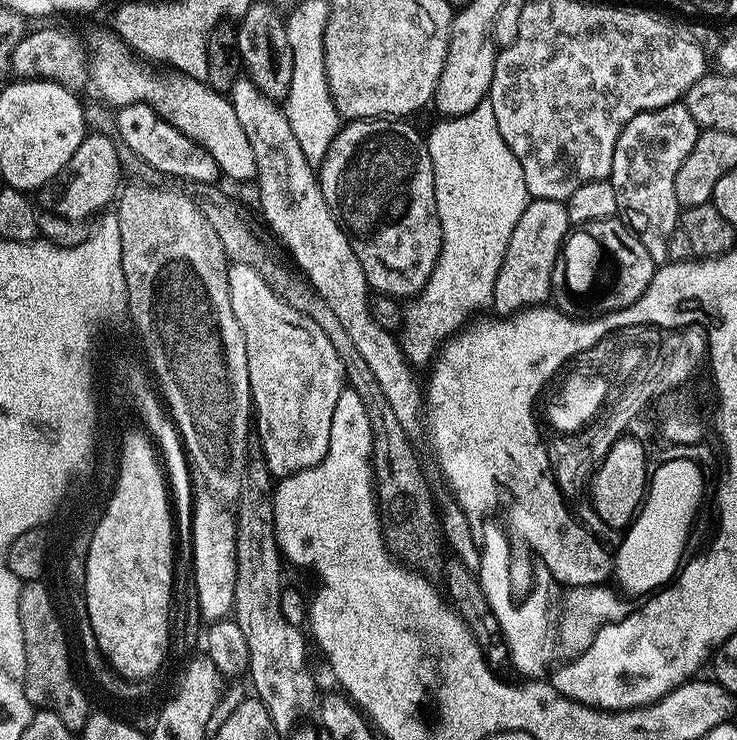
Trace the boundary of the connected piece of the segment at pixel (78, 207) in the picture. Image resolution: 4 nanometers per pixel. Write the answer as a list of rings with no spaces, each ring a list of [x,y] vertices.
[[[108,134],[85,135],[82,146],[74,150],[74,158],[70,158],[70,162],[66,162],[66,166],[62,166],[62,170],[58,170],[54,178],[50,178],[50,182],[46,182],[38,189],[39,207],[55,216],[81,222],[87,221],[89,219],[87,216],[95,217],[103,213],[107,209],[104,207],[108,203],[109,205],[113,203],[121,187],[120,154],[116,150],[117,143],[114,140],[113,143],[112,140],[113,137]]]

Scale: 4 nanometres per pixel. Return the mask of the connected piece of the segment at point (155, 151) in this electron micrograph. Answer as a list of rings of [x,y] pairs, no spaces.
[[[131,104],[119,109],[115,122],[117,137],[121,138],[119,141],[128,146],[133,157],[146,162],[159,175],[182,178],[195,185],[215,185],[221,179],[222,173],[214,158],[176,127],[170,126],[148,104]]]

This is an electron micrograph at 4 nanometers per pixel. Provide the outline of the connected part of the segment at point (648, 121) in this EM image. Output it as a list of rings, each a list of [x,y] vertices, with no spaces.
[[[677,102],[630,118],[614,146],[610,183],[618,198],[619,215],[658,266],[669,263],[670,234],[680,223],[682,209],[678,194],[674,194],[674,178],[682,162],[686,162],[686,154],[694,150],[694,142],[701,131],[688,107]]]

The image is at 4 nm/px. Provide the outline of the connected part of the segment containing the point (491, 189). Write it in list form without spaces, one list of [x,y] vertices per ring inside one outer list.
[[[485,98],[470,114],[441,119],[441,124],[434,125],[432,133],[426,136],[430,162],[434,166],[434,198],[442,226],[442,250],[426,286],[409,303],[413,304],[403,309],[398,339],[401,351],[412,366],[431,365],[444,341],[454,336],[479,308],[487,309],[491,305],[494,282],[510,246],[510,234],[514,234],[514,226],[518,226],[518,218],[522,218],[522,210],[526,210],[530,199],[522,162],[514,158],[510,146],[506,146],[506,138],[498,131],[495,109],[491,99]]]

